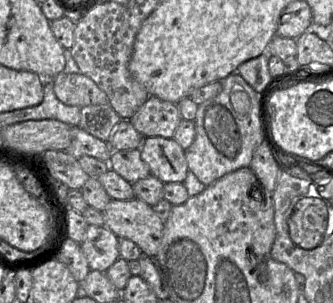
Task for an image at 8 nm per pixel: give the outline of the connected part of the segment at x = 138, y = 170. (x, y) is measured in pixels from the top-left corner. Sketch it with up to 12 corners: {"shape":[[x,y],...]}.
{"shape":[[140,149],[113,150],[109,167],[130,184],[151,175]]}

